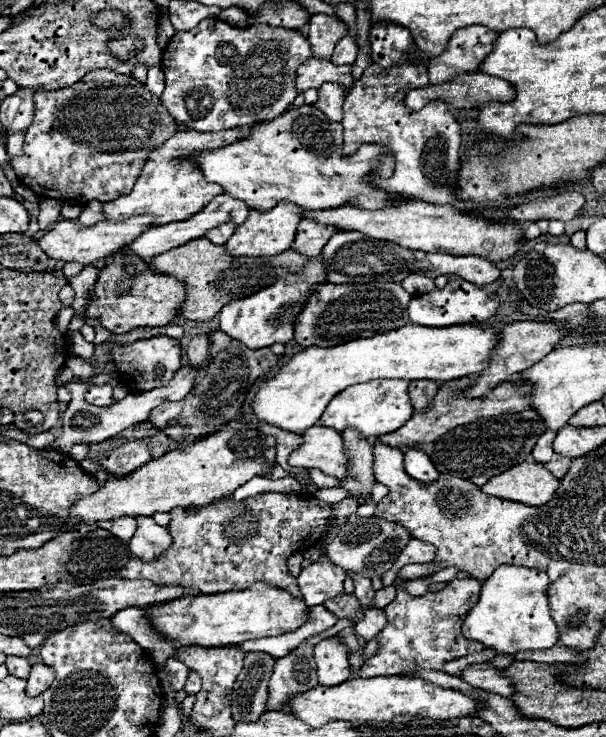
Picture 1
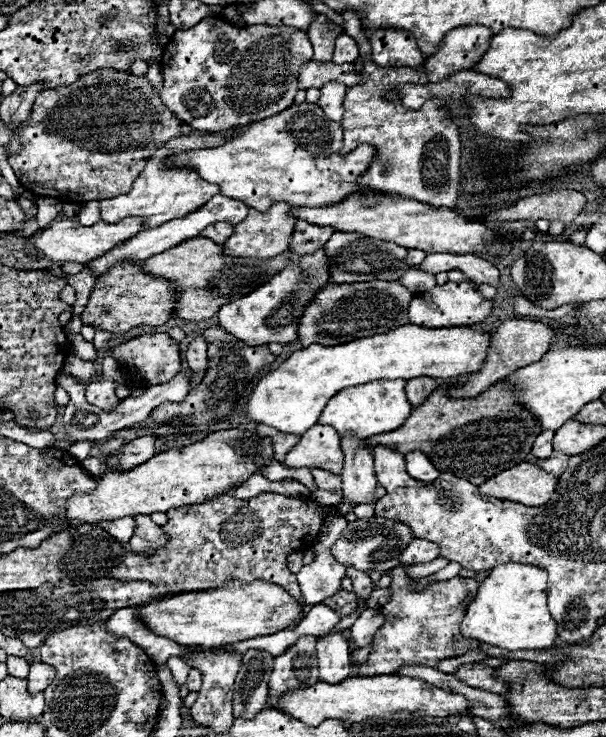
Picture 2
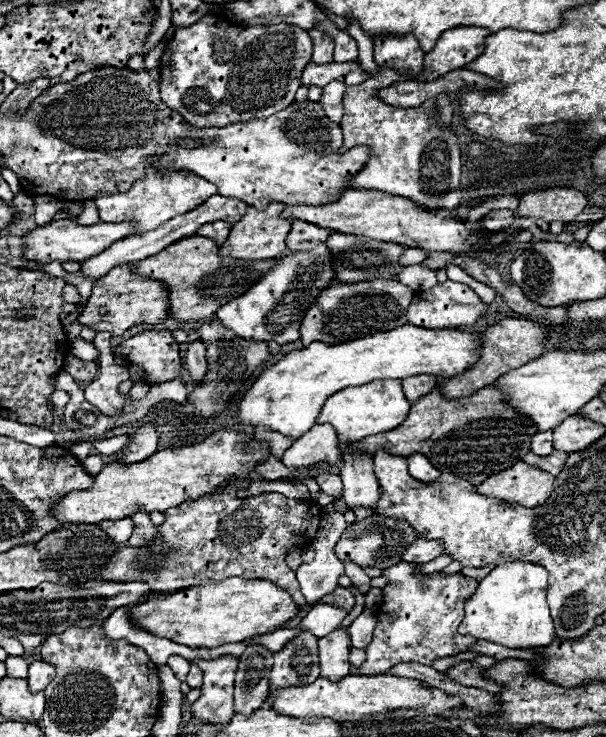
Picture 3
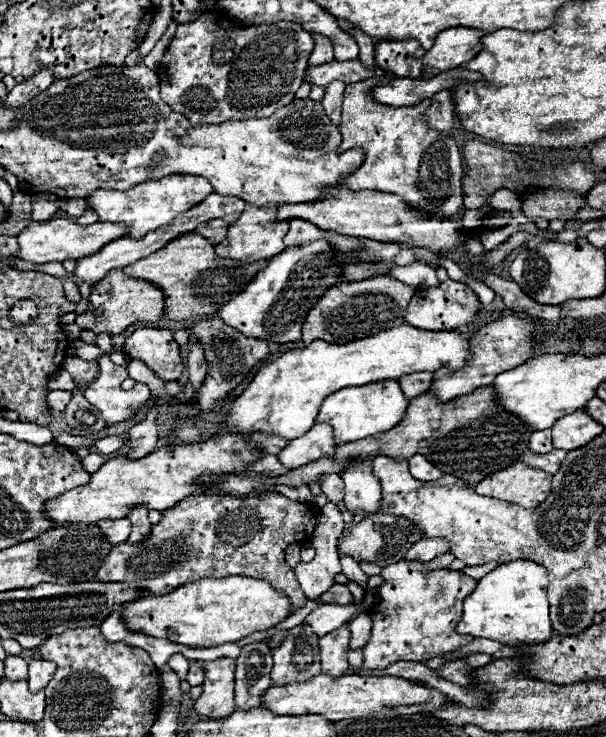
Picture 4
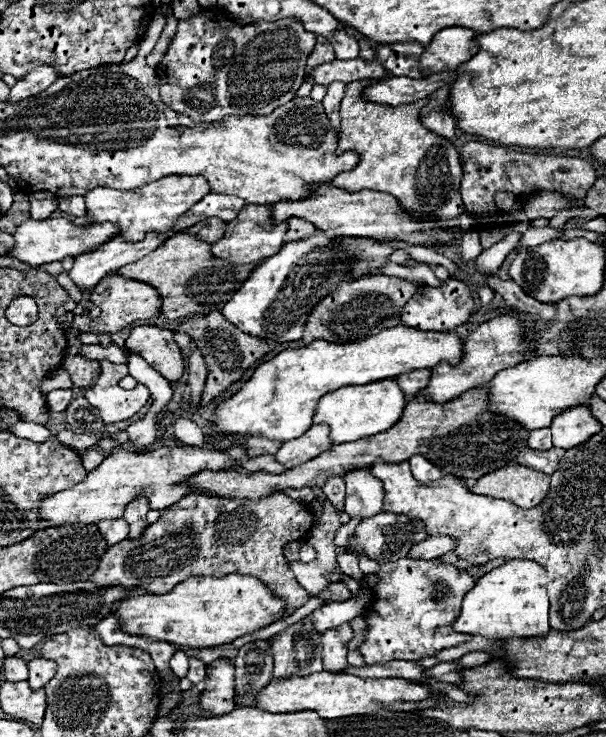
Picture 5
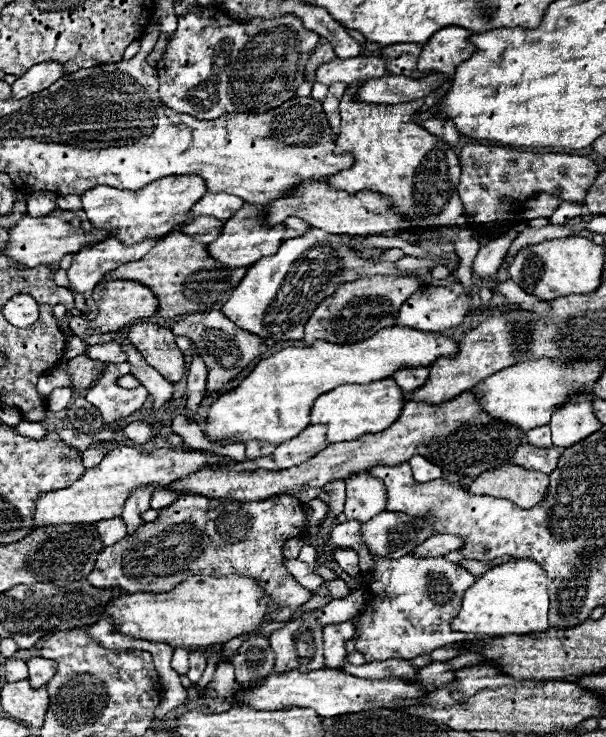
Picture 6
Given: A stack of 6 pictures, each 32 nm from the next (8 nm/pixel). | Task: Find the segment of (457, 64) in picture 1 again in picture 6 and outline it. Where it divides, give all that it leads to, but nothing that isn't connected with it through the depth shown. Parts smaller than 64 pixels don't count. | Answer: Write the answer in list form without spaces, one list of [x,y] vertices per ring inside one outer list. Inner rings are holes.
[[[458,26],[440,28],[422,46],[422,52],[418,56],[418,68],[424,72],[444,72],[452,76],[456,64],[468,60],[468,56],[476,52],[476,48],[468,42],[468,36],[472,36],[472,32]]]

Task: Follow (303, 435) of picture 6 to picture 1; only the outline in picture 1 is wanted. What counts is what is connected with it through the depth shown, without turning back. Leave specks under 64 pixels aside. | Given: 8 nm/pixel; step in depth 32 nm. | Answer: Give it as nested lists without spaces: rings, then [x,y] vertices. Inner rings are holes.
[[[308,428],[302,436],[302,444],[288,456],[288,464],[294,468],[318,468],[330,476],[344,480],[346,454],[342,436],[334,428]]]

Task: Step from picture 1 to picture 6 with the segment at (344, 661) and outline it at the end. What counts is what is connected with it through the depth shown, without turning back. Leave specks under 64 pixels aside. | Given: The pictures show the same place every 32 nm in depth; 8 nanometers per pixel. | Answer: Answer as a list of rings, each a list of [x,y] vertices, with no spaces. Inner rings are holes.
[[[352,620],[330,624],[324,628],[324,658],[326,668],[340,668],[346,660],[346,642],[354,638]]]

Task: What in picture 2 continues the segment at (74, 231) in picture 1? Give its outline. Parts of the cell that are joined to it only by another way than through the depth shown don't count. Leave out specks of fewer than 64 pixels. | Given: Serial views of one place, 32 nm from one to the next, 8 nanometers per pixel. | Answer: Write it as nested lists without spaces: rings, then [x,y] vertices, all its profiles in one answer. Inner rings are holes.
[[[128,218],[116,224],[108,224],[108,222],[98,222],[94,226],[82,226],[76,220],[58,220],[52,222],[46,228],[36,230],[32,236],[28,236],[28,242],[32,242],[32,248],[38,250],[36,258],[44,258],[44,260],[54,260],[54,262],[80,262],[86,264],[102,254],[106,254],[108,250],[112,250],[116,244],[136,236],[142,228],[140,228],[138,218]]]

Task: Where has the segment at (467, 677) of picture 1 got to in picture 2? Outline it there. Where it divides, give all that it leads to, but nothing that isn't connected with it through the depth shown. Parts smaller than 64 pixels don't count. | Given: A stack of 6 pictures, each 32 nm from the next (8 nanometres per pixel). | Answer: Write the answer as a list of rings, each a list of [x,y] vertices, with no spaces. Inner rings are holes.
[[[462,664],[452,676],[458,676],[460,682],[476,688],[484,688],[486,692],[496,692],[496,694],[506,694],[508,684],[502,680],[496,680],[492,676],[492,668],[482,666],[482,664]]]

